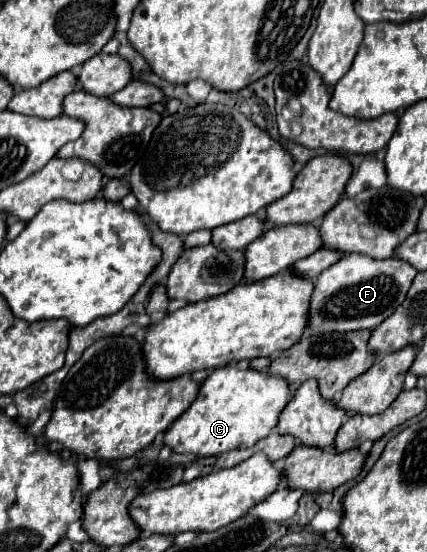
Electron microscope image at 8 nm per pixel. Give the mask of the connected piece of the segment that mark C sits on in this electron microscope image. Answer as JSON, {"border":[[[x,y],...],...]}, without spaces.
{"border":[[[224,366],[210,372],[210,376],[202,382],[200,392],[192,406],[166,430],[166,446],[170,446],[176,454],[196,454],[198,458],[204,456],[220,456],[228,450],[236,448],[248,448],[254,446],[258,440],[266,438],[278,424],[280,412],[286,408],[288,400],[292,398],[290,384],[274,374],[258,372],[252,368],[238,368],[238,366]]]}

